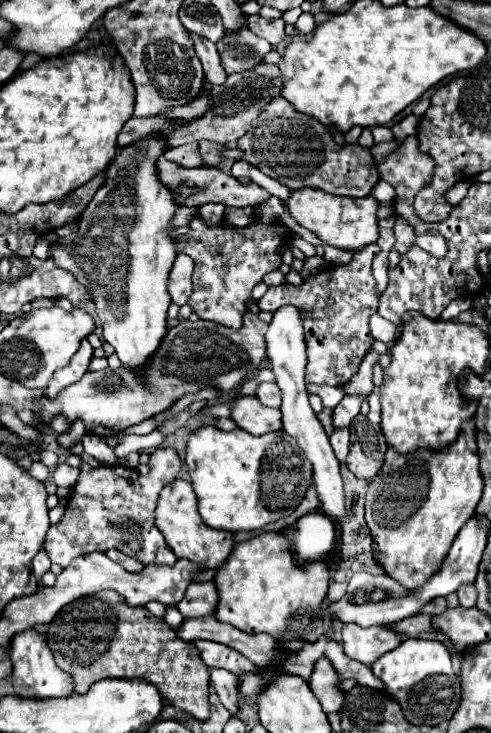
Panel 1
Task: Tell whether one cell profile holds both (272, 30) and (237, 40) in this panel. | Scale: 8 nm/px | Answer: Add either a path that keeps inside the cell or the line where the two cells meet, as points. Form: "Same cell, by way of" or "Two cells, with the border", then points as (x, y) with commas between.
Two cells, with the border (246, 25), (258, 37), (266, 39), (274, 49)

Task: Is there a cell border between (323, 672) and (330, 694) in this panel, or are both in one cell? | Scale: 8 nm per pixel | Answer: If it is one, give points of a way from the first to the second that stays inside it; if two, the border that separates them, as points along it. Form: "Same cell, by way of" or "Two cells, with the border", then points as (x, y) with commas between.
Same cell, by way of (324, 683)

